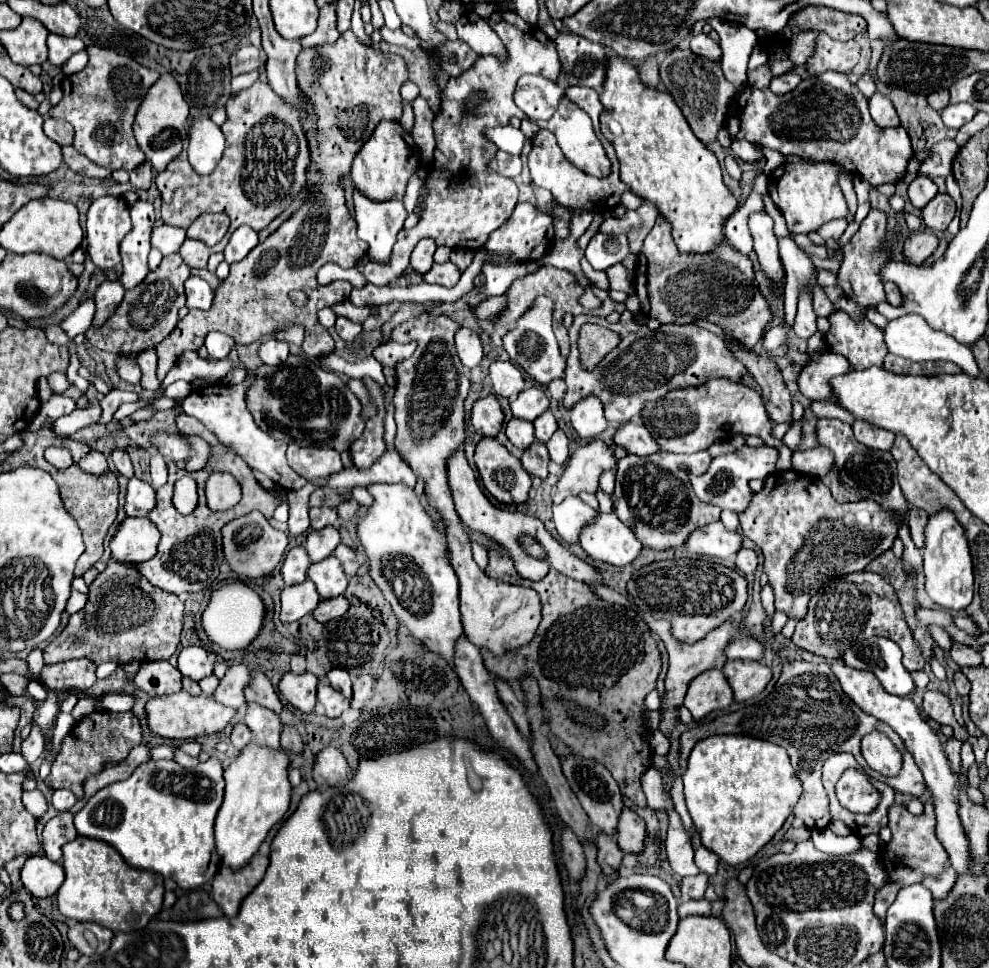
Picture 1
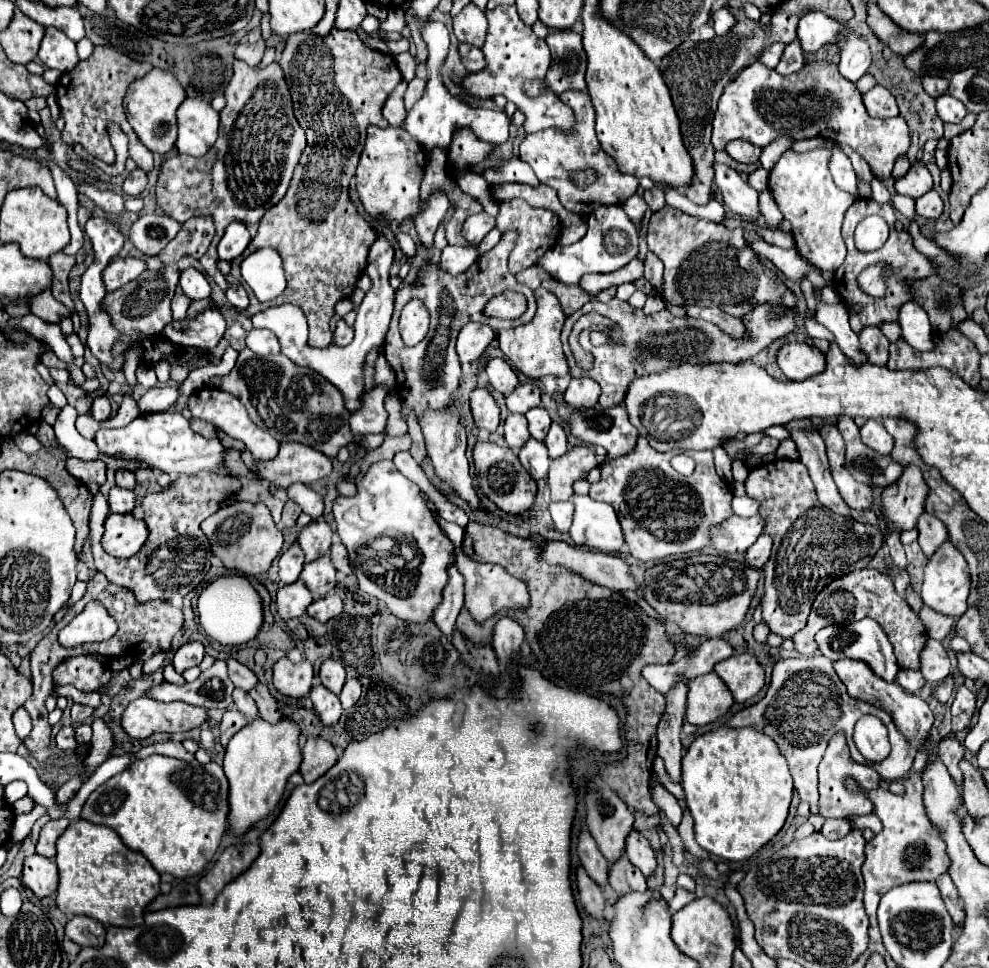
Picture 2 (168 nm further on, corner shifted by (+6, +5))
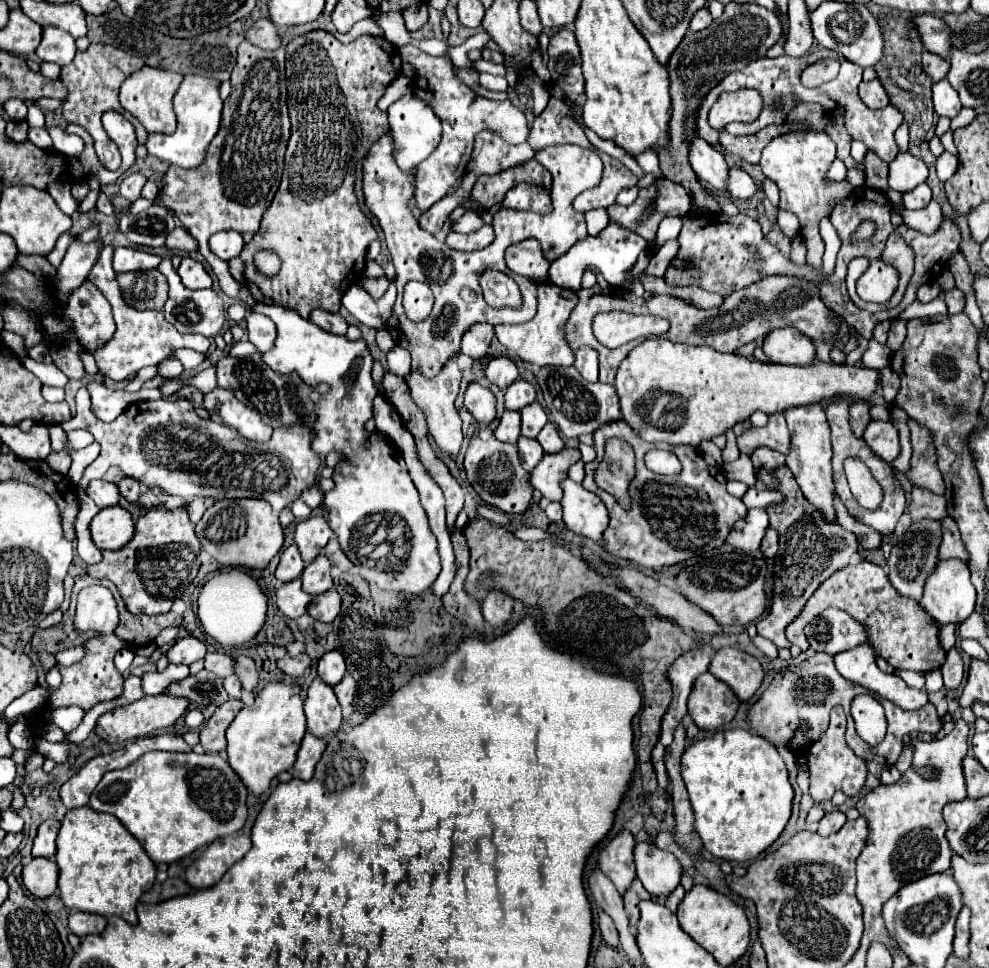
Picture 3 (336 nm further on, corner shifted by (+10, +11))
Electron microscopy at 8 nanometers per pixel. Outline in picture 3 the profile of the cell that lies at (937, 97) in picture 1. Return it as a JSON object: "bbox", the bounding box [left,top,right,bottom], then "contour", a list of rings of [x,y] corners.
{"bbox":[923,52,949,82],"contour":[[[923,52],[923,70],[929,74],[929,78],[933,82],[939,82],[945,78],[947,70],[949,70],[949,62],[943,60],[941,56],[937,54],[929,54],[929,52]]]}

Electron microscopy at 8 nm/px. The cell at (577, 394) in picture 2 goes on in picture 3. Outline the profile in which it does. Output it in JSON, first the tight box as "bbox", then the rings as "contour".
{"bbox":[573,348,597,382],"contour":[[[579,348],[575,354],[575,362],[573,366],[577,368],[577,372],[589,380],[589,382],[597,382],[597,352],[591,348]]]}

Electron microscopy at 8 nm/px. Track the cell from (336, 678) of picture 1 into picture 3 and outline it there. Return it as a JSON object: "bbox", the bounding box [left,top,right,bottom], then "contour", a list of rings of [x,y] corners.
{"bbox":[317,650,345,686],"contour":[[[331,650],[331,652],[323,654],[319,658],[317,672],[319,672],[319,678],[325,684],[335,686],[343,678],[343,674],[345,674],[345,660],[343,660],[343,656],[337,650]]]}

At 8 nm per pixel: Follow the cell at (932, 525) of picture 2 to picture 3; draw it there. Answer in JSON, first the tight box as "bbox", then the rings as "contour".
{"bbox":[939,516,967,562],"contour":[[[945,516],[941,520],[941,544],[939,544],[939,554],[941,560],[947,558],[959,558],[963,562],[967,562],[967,552],[965,546],[961,544],[961,536],[957,530],[957,524],[951,516]]]}

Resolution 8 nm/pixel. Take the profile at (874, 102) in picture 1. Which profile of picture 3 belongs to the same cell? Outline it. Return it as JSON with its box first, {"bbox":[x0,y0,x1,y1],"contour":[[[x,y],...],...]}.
{"bbox":[859,78,889,110],"contour":[[[877,78],[871,80],[871,82],[861,82],[859,96],[867,104],[867,108],[871,108],[871,110],[879,110],[879,108],[889,106],[887,92],[885,92],[885,88],[881,86],[881,82]]]}

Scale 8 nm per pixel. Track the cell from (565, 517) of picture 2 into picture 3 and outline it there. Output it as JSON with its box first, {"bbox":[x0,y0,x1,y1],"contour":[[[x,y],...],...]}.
{"bbox":[545,502,563,522],"contour":[[[549,502],[549,506],[545,508],[545,514],[547,514],[547,518],[551,520],[551,522],[561,522],[561,518],[563,518],[563,506],[561,506],[561,502]]]}

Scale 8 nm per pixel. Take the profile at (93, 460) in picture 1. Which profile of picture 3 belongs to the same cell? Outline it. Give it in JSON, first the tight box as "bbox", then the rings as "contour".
{"bbox":[47,450,71,474],"contour":[[[61,450],[61,452],[51,452],[51,454],[47,456],[47,464],[49,464],[55,472],[59,472],[59,474],[67,474],[67,472],[69,472],[69,466],[71,466],[71,458],[69,458],[69,454],[67,454],[65,450]]]}

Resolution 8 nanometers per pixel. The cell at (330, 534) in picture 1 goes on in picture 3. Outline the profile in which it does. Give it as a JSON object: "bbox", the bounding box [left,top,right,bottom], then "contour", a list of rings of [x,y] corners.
{"bbox":[295,516,331,564],"contour":[[[311,516],[295,526],[295,544],[305,564],[311,564],[313,558],[321,554],[321,550],[329,542],[329,536],[331,528],[323,516]]]}

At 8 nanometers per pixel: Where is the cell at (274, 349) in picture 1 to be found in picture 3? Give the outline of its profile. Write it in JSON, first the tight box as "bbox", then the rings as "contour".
{"bbox":[245,314,277,352],"contour":[[[249,314],[245,320],[247,320],[249,342],[253,342],[259,352],[269,352],[275,346],[275,338],[277,338],[275,324],[261,314]]]}

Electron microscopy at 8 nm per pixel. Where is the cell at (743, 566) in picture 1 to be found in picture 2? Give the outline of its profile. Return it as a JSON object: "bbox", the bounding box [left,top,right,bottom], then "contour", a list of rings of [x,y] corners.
{"bbox":[747,534,773,568],"contour":[[[761,534],[761,536],[757,538],[757,542],[747,550],[747,562],[749,562],[753,568],[763,568],[765,562],[769,560],[771,544],[773,544],[773,540],[769,538],[769,534]]]}

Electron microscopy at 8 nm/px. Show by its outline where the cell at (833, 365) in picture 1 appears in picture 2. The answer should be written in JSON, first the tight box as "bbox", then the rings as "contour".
{"bbox":[777,342,825,380],"contour":[[[787,342],[777,352],[777,364],[789,380],[803,380],[825,370],[825,354],[807,342]]]}

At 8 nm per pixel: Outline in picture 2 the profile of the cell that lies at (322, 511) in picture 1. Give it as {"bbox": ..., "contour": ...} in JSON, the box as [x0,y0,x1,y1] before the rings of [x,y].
{"bbox":[287,484,323,520],"contour":[[[293,484],[293,486],[287,490],[287,494],[289,494],[289,498],[291,498],[293,502],[297,502],[297,504],[303,508],[303,512],[309,514],[313,520],[321,518],[321,514],[323,514],[323,498],[321,498],[315,490],[311,490],[311,488],[305,486],[305,484]]]}

